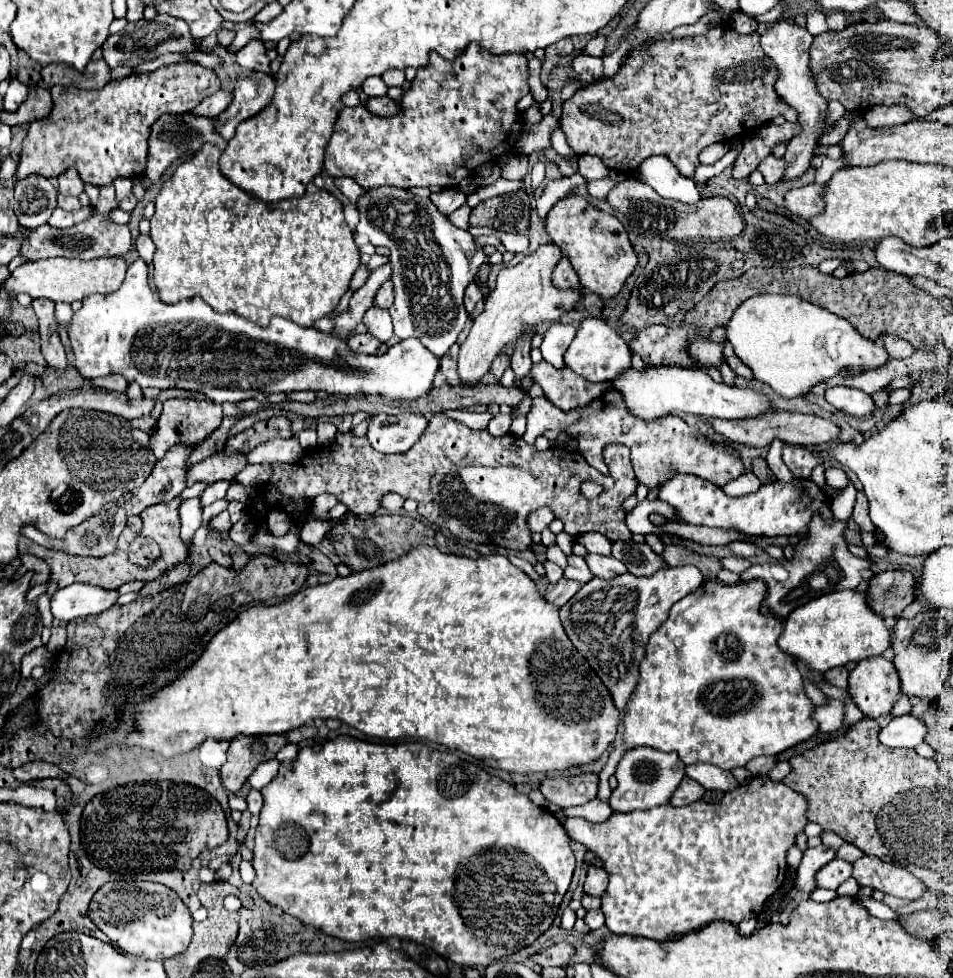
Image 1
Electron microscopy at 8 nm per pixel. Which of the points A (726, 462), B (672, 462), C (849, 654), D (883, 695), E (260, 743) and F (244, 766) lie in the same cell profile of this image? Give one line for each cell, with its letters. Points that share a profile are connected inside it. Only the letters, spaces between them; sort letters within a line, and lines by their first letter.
A B
C
D
E F

